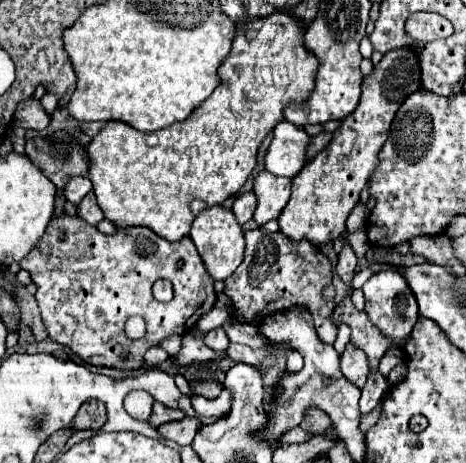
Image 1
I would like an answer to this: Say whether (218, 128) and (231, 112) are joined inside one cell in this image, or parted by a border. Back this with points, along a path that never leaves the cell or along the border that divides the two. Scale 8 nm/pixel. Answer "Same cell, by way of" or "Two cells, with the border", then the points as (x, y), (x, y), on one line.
Same cell, by way of (229, 121)

